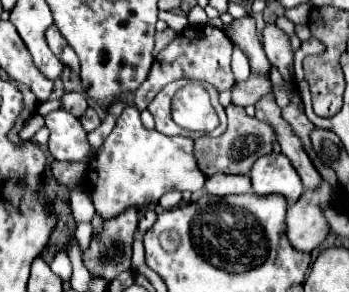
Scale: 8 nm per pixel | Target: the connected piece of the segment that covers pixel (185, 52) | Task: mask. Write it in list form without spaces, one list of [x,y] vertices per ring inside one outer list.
[[[189,25],[185,31],[181,31],[173,43],[169,43],[153,61],[151,73],[145,79],[145,83],[135,91],[135,103],[137,109],[143,111],[151,99],[171,81],[177,81],[181,77],[189,79],[199,79],[211,83],[217,91],[227,91],[235,85],[233,73],[231,73],[231,53],[233,53],[233,43],[225,35],[225,31],[215,29],[211,25]]]

